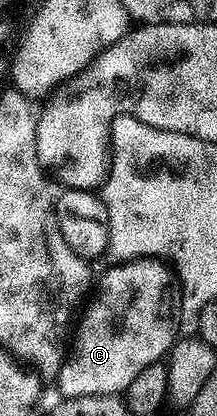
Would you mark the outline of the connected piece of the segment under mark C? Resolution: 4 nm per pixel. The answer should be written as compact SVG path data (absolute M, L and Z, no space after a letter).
M159 257L129 259L126 263L111 265L108 268L100 279L98 276L97 286L90 296L91 304L89 299L78 316L73 342L69 347L69 357L64 358L59 370L58 394L68 399L90 395L119 395L126 392L133 377L137 377L141 369L160 362L170 352L177 338L176 272Z

